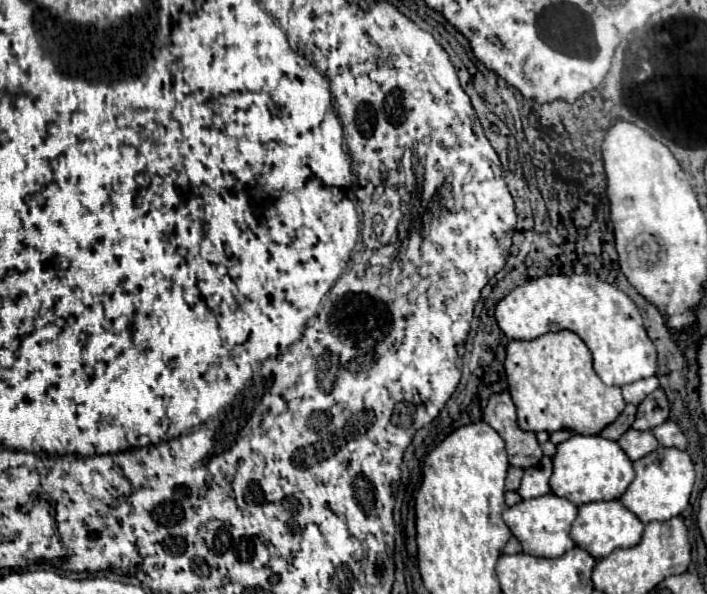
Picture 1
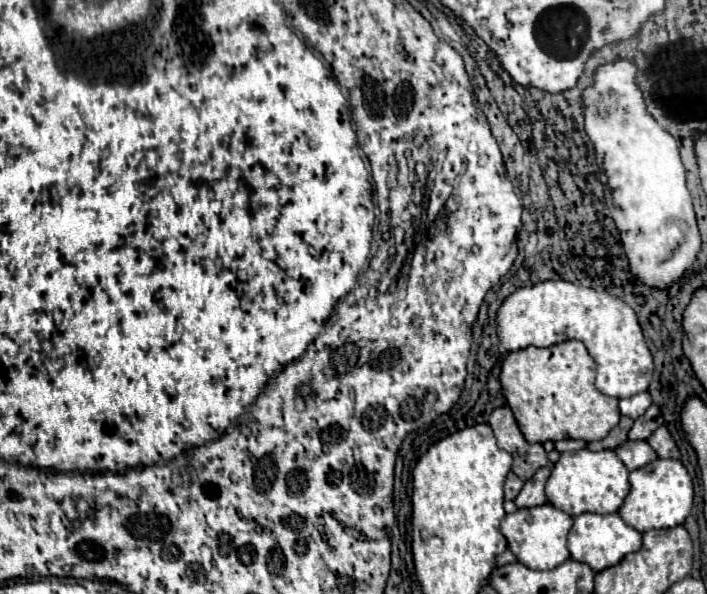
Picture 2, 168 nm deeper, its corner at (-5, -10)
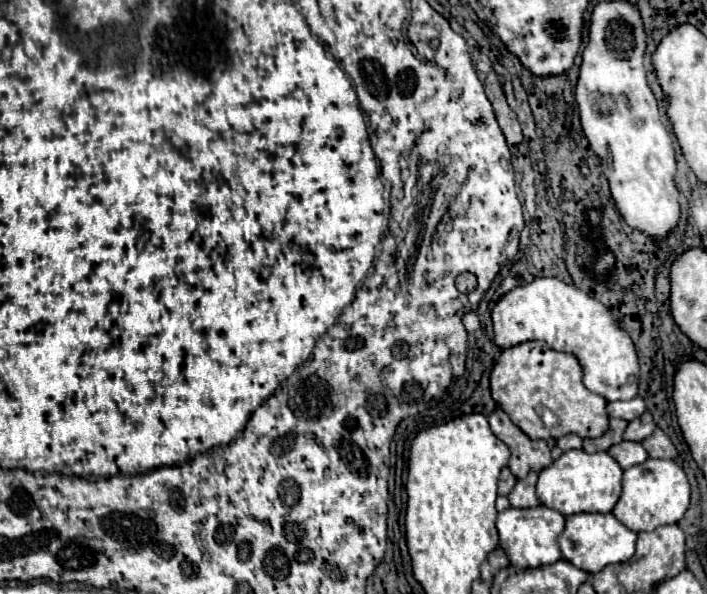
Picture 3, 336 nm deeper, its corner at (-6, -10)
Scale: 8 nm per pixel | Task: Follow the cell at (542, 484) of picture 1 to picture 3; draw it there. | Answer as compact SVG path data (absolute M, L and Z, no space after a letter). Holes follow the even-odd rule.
M531 472L527 478L517 480L515 488L507 496L513 508L531 508L539 504L539 498L535 494L535 484L537 484L537 472Z

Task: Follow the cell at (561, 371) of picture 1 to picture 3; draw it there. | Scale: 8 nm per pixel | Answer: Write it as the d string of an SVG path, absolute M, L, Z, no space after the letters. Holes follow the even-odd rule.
M531 340L507 348L501 352L493 372L491 372L491 394L499 408L503 408L511 420L533 440L547 440L547 438L561 438L565 434L577 434L579 438L599 438L609 428L609 414L607 414L607 400L599 394L593 394L583 384L583 368L575 354L557 352L549 348L541 340Z

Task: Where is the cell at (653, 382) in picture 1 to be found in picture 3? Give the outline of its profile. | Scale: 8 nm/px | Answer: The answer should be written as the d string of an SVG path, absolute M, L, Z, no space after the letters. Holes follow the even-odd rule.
M641 396L633 398L633 400L623 400L623 402L617 400L617 402L609 402L609 404L607 404L609 416L613 416L613 418L623 418L623 420L627 420L627 422L637 420L645 410L647 410L647 404L645 404L645 400L643 400Z

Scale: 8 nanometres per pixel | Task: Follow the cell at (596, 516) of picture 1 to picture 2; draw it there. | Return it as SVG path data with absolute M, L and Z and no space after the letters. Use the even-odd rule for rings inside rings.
M580 514L574 518L574 526L568 532L570 558L588 564L594 572L618 564L624 556L638 552L642 548L642 534L620 518L620 514Z

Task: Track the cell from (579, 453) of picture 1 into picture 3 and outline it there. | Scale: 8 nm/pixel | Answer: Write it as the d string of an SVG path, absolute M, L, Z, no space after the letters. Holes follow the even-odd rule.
M567 450L549 468L539 472L537 496L545 506L563 512L563 516L579 512L611 512L621 494L621 476L621 466L607 452L587 454L585 450Z

